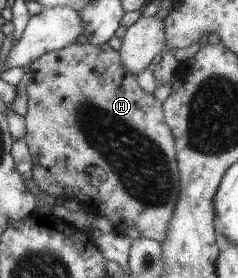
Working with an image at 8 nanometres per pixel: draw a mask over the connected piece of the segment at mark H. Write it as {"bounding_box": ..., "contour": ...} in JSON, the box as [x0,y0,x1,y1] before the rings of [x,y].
{"bounding_box":[22,42,179,243],"contour":[[[74,42],[63,49],[54,49],[42,53],[29,64],[26,78],[27,111],[23,116],[25,132],[22,139],[26,142],[30,153],[32,163],[30,171],[38,188],[46,194],[62,199],[76,198],[80,204],[92,213],[107,217],[112,225],[113,232],[123,233],[131,239],[142,237],[161,243],[165,237],[167,222],[174,210],[179,191],[179,170],[177,169],[171,130],[164,122],[161,102],[156,100],[153,94],[145,93],[140,89],[135,76],[123,68],[119,54],[107,42],[100,46]]]}

